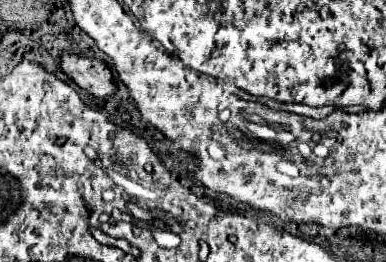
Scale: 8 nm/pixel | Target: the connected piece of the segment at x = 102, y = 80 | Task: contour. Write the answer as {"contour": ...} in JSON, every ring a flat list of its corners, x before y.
{"contour":[[62,54,60,58,60,70,72,78,82,90,94,94,94,96,108,96,116,90,110,70,102,60,86,58,78,54]]}

